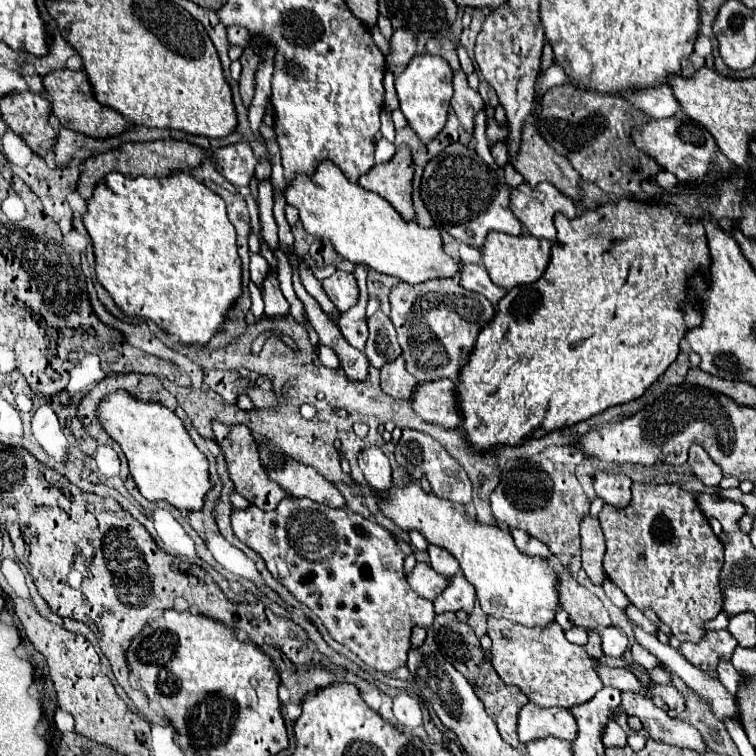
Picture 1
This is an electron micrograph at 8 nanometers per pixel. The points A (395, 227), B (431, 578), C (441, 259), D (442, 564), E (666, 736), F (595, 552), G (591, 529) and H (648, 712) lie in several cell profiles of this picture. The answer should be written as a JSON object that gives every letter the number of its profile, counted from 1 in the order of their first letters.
{"A":1,"B":2,"C":1,"D":3,"E":4,"F":5,"G":5,"H":4}

